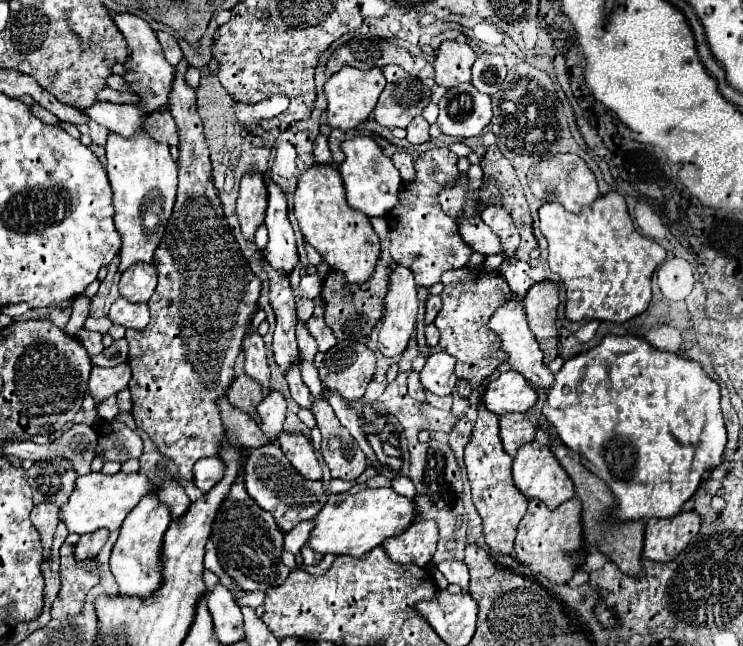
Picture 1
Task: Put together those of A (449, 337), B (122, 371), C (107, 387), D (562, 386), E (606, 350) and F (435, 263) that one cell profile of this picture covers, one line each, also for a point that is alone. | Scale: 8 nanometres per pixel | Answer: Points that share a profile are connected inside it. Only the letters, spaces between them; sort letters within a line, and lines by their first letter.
A
B C
D E
F

